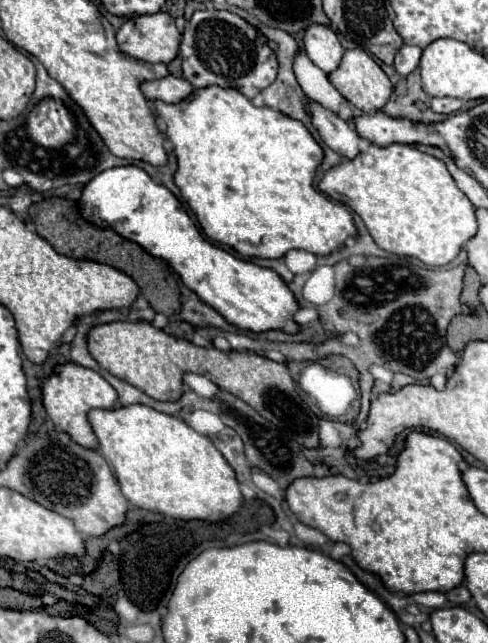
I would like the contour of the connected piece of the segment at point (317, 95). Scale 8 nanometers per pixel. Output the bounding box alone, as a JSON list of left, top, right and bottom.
[295,54,343,112]

